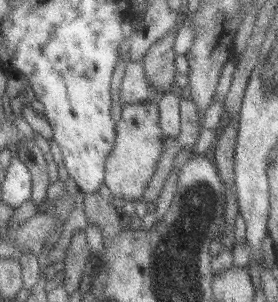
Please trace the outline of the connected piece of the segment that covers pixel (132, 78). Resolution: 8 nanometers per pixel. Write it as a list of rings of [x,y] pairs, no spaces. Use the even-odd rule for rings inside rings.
[[[127,61],[125,64],[125,73],[123,75],[122,83],[120,86],[119,93],[119,102],[121,105],[123,104],[136,104],[139,102],[145,101],[154,101],[154,98],[159,98],[159,96],[155,96],[154,91],[150,87],[148,80],[145,78],[143,72],[143,66],[141,66],[141,62],[129,62]]]

